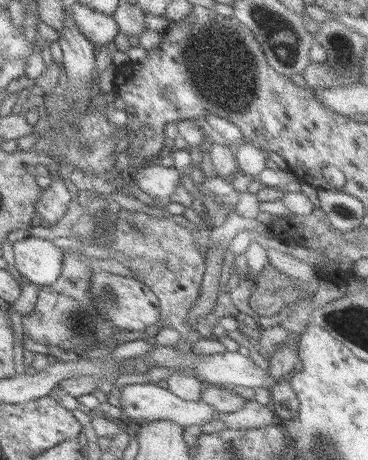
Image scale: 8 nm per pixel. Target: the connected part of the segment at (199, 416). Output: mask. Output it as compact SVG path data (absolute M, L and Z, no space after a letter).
M155 383L147 384L126 384L119 388L119 403L121 411L127 417L127 421L131 419L145 419L145 421L172 421L183 428L191 427L191 425L203 425L208 421L215 420L216 411L207 405L203 400L185 401L180 397L169 393L164 388L157 386Z

